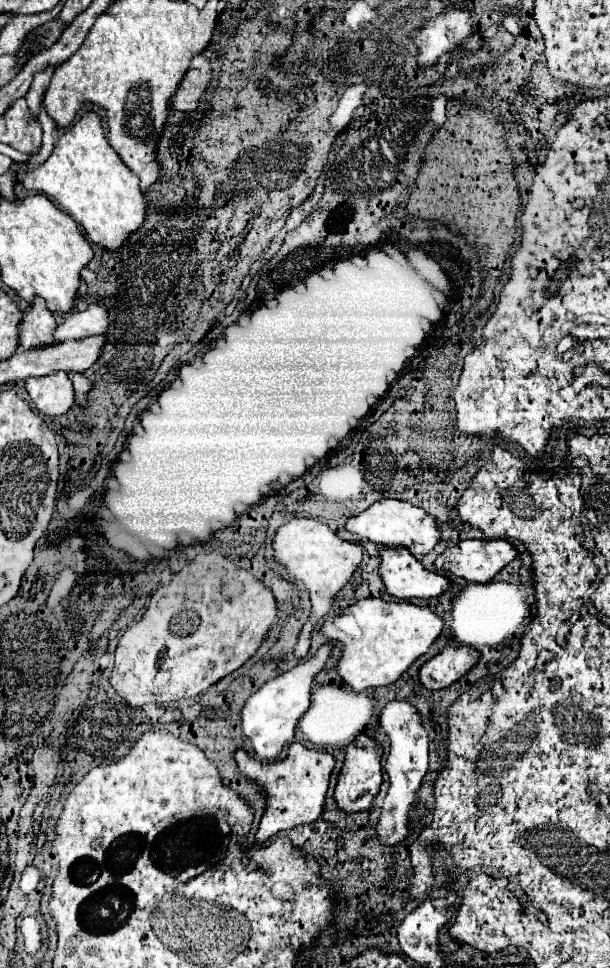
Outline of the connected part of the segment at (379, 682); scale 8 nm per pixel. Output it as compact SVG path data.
M362 599L344 609L342 615L328 619L322 633L344 645L344 655L338 663L338 673L344 683L354 691L364 691L368 687L388 687L396 683L418 657L428 653L442 629L442 617L428 607L406 601Z

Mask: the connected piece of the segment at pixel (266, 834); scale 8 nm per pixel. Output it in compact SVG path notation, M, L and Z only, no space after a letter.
M292 743L288 749L286 759L280 761L256 761L252 759L244 749L236 751L236 761L240 771L258 783L262 783L266 795L268 795L268 807L262 817L262 823L256 833L256 841L268 841L278 831L292 829L296 825L308 825L316 821L324 811L324 799L330 783L330 771L334 769L334 757L330 753L320 753L314 749L306 749L300 743Z

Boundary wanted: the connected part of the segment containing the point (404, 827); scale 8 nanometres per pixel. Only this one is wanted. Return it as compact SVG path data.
M406 701L388 703L380 715L380 727L390 737L390 755L386 759L386 773L390 777L390 789L382 805L376 833L378 833L378 841L384 847L394 847L394 845L400 845L408 837L408 825L412 819L410 811L414 803L418 801L418 789L428 771L428 735L420 723L420 717L414 705Z

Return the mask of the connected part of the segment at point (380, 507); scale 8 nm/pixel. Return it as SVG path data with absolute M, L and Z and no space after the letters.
M384 499L376 501L370 509L362 511L356 517L350 517L346 523L346 529L362 539L368 539L376 543L378 547L404 547L408 549L418 561L430 553L436 543L440 541L440 527L432 515L422 511L420 507L414 507L408 501L398 501L398 499Z

